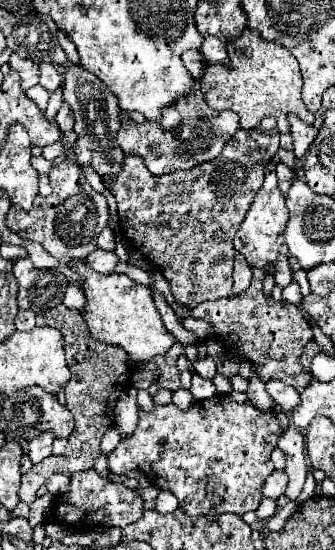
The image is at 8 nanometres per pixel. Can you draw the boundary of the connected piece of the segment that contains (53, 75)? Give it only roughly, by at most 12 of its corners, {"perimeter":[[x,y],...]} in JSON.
{"perimeter":[[39,62],[39,84],[53,92],[61,74],[51,62]]}

